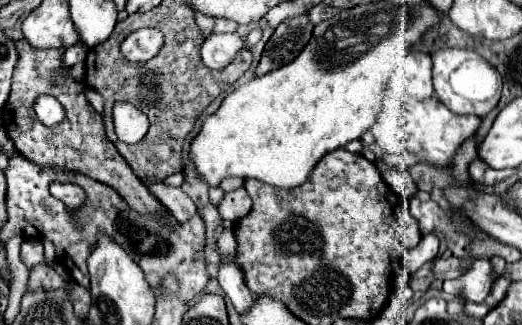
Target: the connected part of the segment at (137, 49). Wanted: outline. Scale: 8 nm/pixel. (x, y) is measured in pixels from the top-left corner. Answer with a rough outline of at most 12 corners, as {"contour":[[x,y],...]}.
{"contour":[[156,28],[126,36],[122,54],[146,62],[162,48],[164,36]]}

